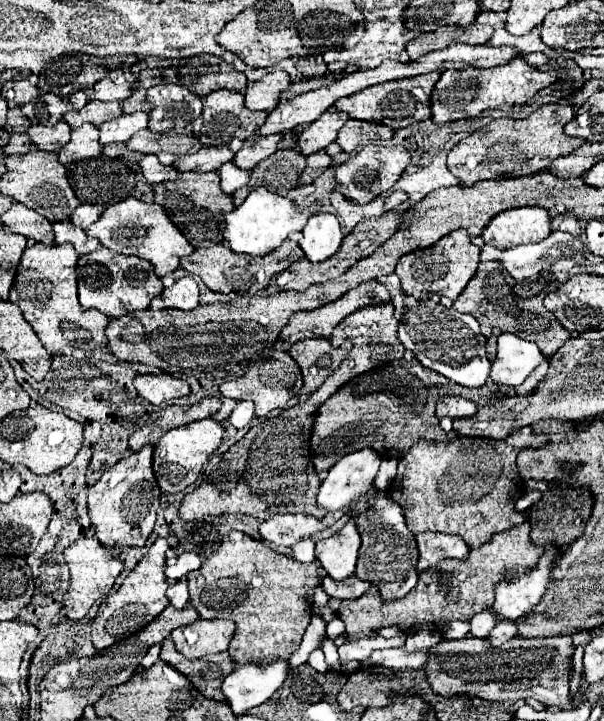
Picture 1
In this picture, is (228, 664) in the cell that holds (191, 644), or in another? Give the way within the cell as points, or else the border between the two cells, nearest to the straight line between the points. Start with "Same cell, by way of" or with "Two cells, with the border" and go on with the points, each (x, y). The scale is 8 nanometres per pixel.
Two cells, with the border (170, 637), (175, 644), (176, 650), (190, 660), (202, 659), (209, 655), (228, 651)

